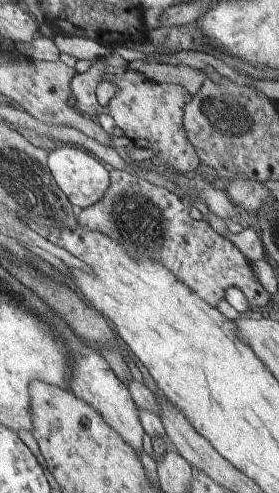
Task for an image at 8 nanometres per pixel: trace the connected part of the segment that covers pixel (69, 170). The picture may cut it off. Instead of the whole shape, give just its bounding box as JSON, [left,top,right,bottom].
[48,145,109,211]

